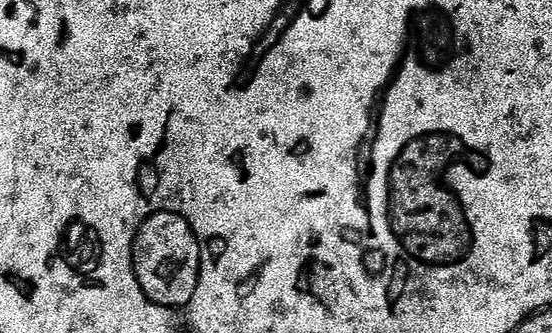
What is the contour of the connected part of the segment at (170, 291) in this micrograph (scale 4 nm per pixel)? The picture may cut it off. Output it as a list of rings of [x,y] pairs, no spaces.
[[[156,212],[142,225],[134,241],[134,270],[141,289],[157,306],[178,311],[189,308],[201,285],[204,249],[193,222],[176,212]]]

